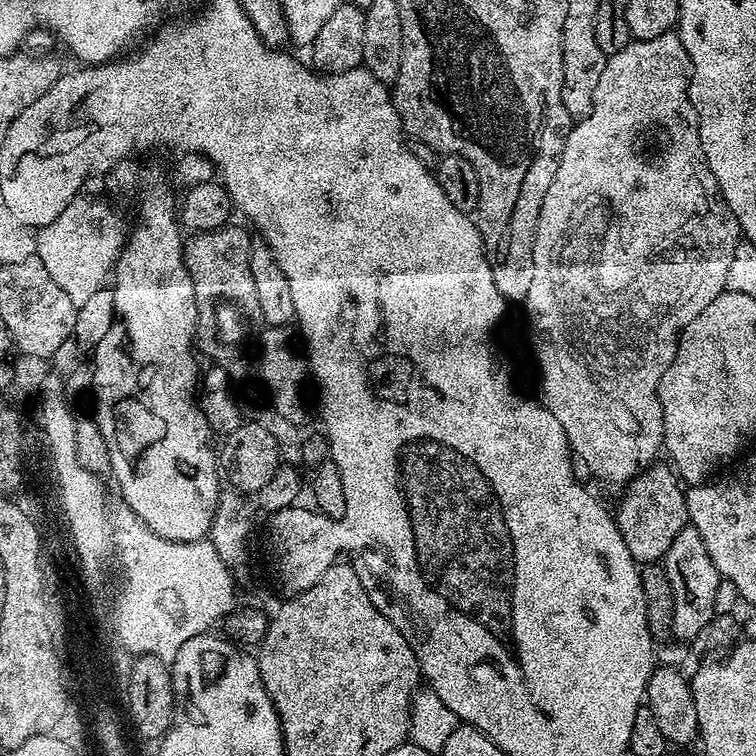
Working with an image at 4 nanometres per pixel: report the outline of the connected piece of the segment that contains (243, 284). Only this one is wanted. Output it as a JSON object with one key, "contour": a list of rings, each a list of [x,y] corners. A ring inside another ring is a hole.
{"contour":[[[227,224],[218,230],[193,233],[185,239],[184,265],[194,284],[196,303],[201,306],[217,302],[232,303],[245,311],[258,309],[253,274],[250,271],[249,250],[253,239],[240,226]]]}

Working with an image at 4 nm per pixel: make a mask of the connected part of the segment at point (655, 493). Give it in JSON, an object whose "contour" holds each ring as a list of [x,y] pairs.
{"contour":[[[653,463],[623,489],[620,509],[615,509],[616,525],[620,527],[626,550],[636,559],[637,565],[655,564],[663,561],[666,550],[674,538],[689,523],[688,497],[685,485],[667,463]]]}

